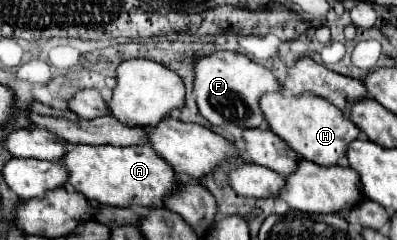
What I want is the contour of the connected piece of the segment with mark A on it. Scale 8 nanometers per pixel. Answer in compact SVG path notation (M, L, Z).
M73 144L61 158L61 164L67 170L67 180L73 190L83 194L87 200L107 204L107 206L163 206L163 198L169 196L175 188L173 168L165 164L149 146L91 146L91 144Z

